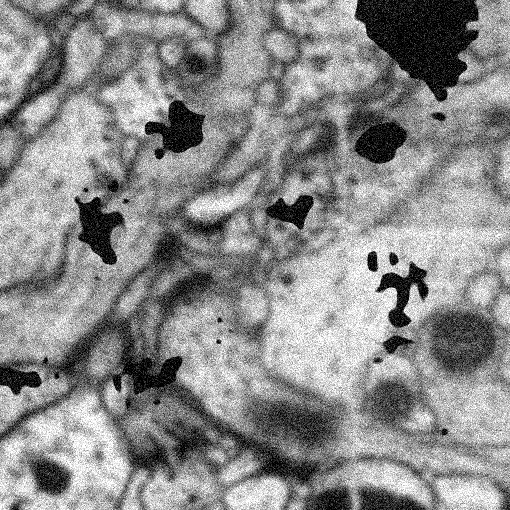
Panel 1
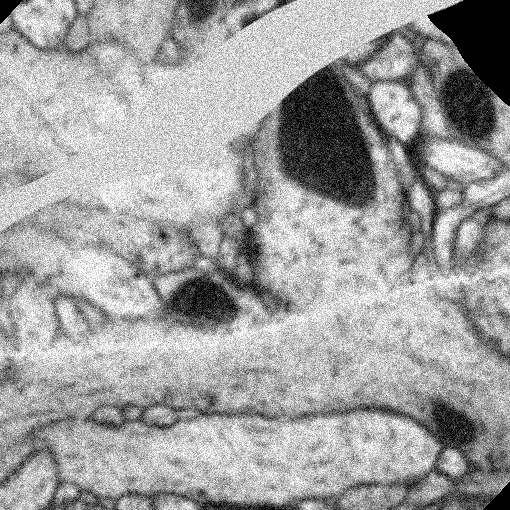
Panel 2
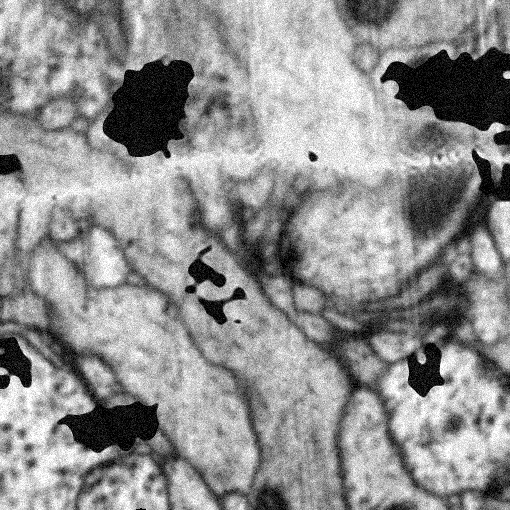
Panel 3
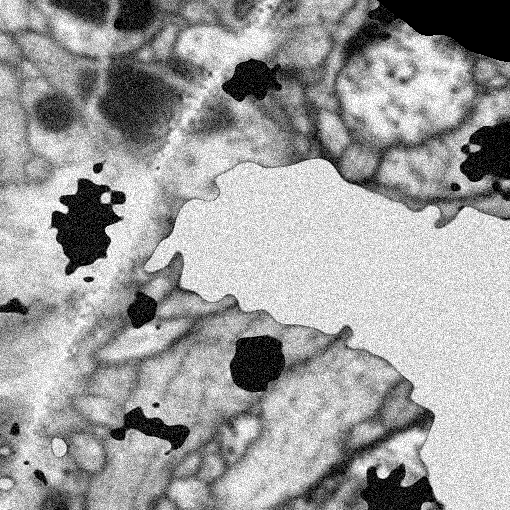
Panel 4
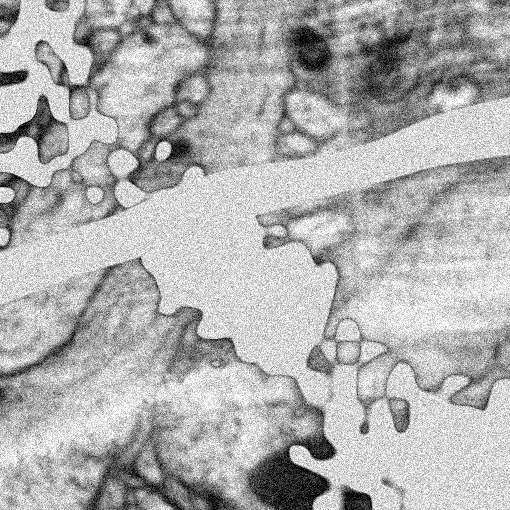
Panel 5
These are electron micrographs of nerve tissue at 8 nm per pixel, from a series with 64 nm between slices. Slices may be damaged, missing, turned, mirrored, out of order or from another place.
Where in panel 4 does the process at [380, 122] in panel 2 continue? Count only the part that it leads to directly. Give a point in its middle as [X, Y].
[204, 45]

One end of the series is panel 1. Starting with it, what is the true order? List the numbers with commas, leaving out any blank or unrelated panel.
1, 3, 4, 5, 2

